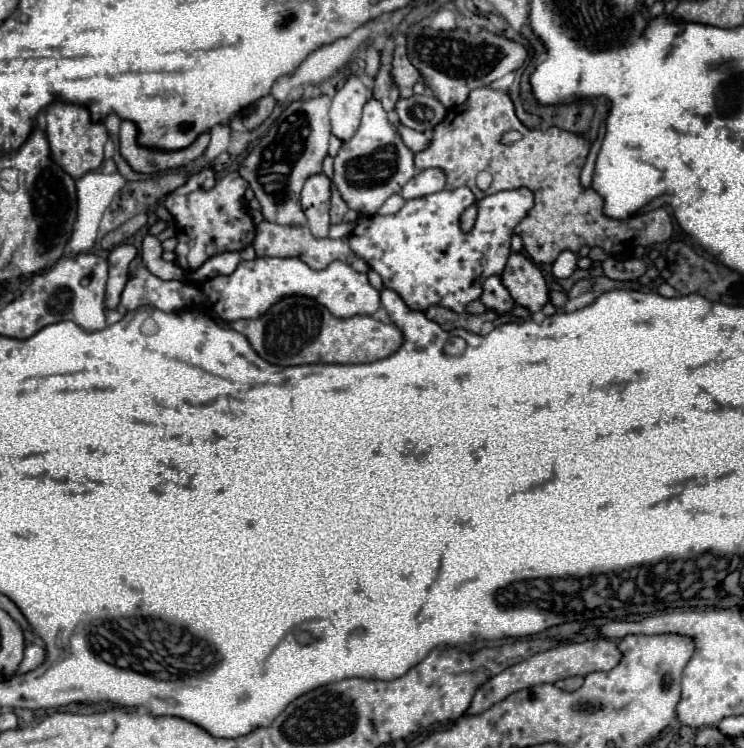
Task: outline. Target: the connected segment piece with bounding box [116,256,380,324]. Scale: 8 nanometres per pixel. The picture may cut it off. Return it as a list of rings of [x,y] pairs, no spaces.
[[[136,256],[130,262],[128,282],[124,286],[118,312],[126,314],[136,308],[154,306],[164,312],[174,312],[180,308],[196,308],[206,312],[212,318],[230,324],[240,318],[260,318],[264,316],[272,304],[276,304],[284,296],[306,296],[328,308],[328,312],[336,318],[350,318],[356,314],[370,316],[380,308],[380,292],[370,286],[366,274],[356,272],[346,262],[332,262],[324,270],[312,270],[300,258],[254,258],[242,260],[238,268],[230,276],[214,276],[202,284],[192,284],[186,280],[162,280],[154,276]]]

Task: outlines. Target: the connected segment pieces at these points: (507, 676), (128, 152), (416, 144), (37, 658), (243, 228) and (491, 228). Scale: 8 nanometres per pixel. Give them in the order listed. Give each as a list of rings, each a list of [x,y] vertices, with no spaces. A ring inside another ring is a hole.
[[[596,638],[596,640],[586,640],[586,642],[574,642],[574,644],[562,644],[558,648],[534,654],[532,658],[510,666],[508,670],[492,676],[482,688],[478,688],[478,692],[472,698],[472,704],[468,708],[468,714],[480,714],[484,710],[488,710],[490,706],[494,706],[496,702],[504,700],[506,696],[510,696],[512,692],[524,690],[524,688],[532,688],[538,684],[548,684],[548,682],[558,682],[564,680],[568,676],[586,676],[590,672],[608,672],[612,670],[618,662],[622,660],[622,652],[618,650],[614,640],[608,638]]]
[[[122,120],[120,126],[120,152],[128,160],[128,164],[144,174],[168,170],[168,168],[180,168],[200,154],[204,154],[206,146],[210,142],[210,132],[200,134],[190,146],[182,150],[158,150],[158,148],[144,148],[138,144],[138,128],[130,120]]]
[[[394,122],[396,126],[396,132],[400,134],[402,142],[412,150],[412,152],[418,152],[418,150],[424,150],[424,146],[428,146],[428,136],[422,134],[422,132],[416,132],[416,130],[410,130],[406,126],[400,126],[400,122]]]
[[[28,644],[26,650],[24,650],[24,660],[22,660],[18,672],[24,674],[24,672],[34,670],[36,666],[40,666],[40,662],[44,660],[44,656],[46,656],[46,652],[44,652],[42,646],[38,646],[38,644]]]
[[[230,172],[216,182],[212,190],[196,190],[190,194],[170,194],[164,200],[164,206],[174,216],[176,222],[176,254],[178,266],[182,270],[196,270],[202,266],[212,254],[226,250],[242,250],[254,240],[254,224],[248,210],[242,206],[242,196],[248,188],[248,182],[238,174]]]
[[[466,186],[442,190],[408,200],[396,214],[364,218],[348,236],[350,248],[382,276],[386,288],[402,296],[410,310],[424,312],[436,304],[464,312],[472,300],[480,298],[484,280],[502,274],[510,254],[512,232],[532,204],[534,196],[526,188],[496,192],[482,200],[476,200]],[[472,204],[478,206],[478,216],[474,228],[466,234],[460,230],[460,214]]]

